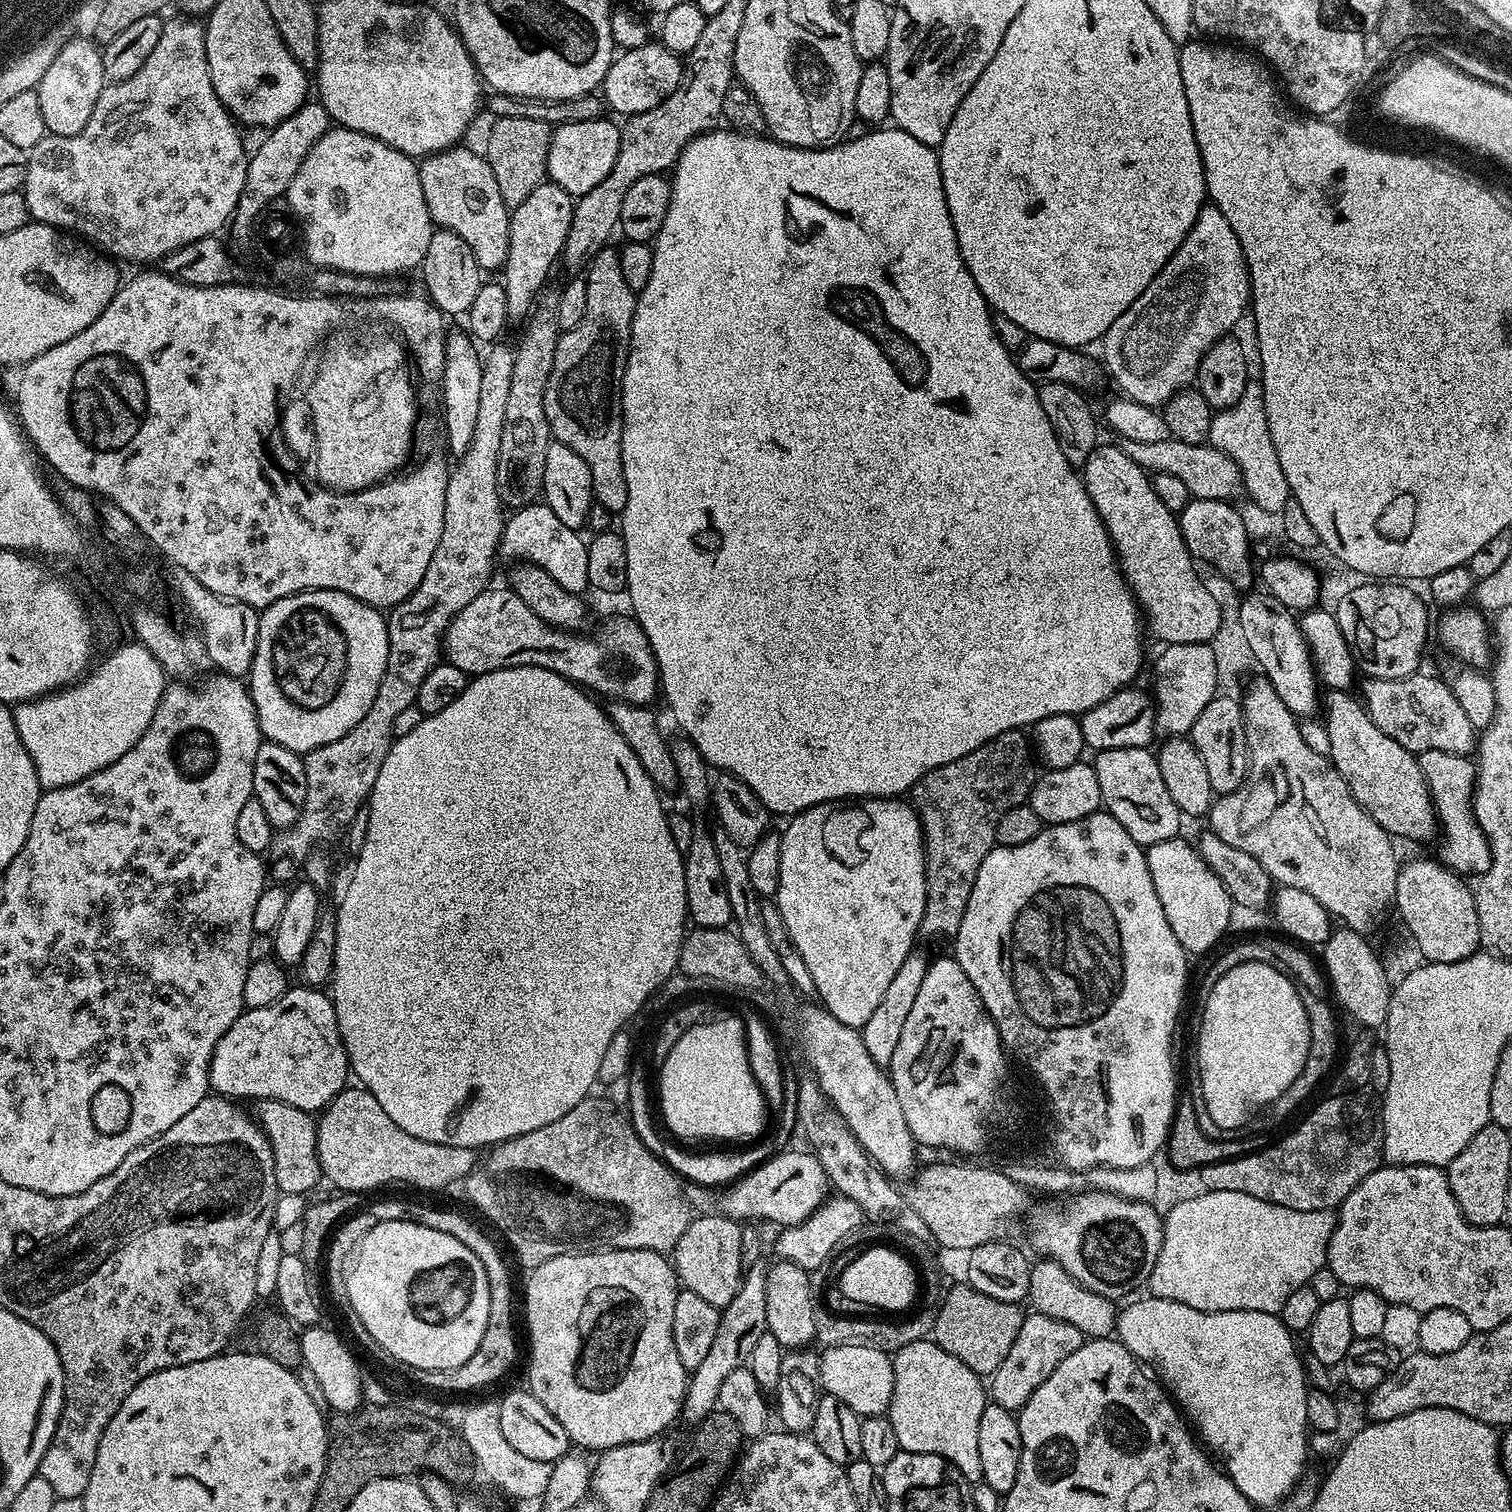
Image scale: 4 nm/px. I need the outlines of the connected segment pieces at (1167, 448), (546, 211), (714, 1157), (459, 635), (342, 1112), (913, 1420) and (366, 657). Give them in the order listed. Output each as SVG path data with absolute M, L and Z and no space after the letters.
M1169 438L1162 442L1134 442L1125 440L1122 444L1124 453L1149 474L1161 472L1174 474L1185 484L1189 497L1194 500L1227 500L1235 501L1235 496L1244 492L1242 474L1234 459L1222 450L1212 447L1208 442L1191 445Z
M551 182L539 184L534 190L534 194L530 194L530 198L526 198L526 202L522 202L510 212L510 250L506 254L506 262L502 269L502 283L506 290L506 310L508 311L509 321L523 321L525 317L531 313L534 307L534 301L544 291L549 283L548 275L552 272L552 263L561 259L564 251L564 243L566 242L566 234L570 230L570 222L572 221L572 210L574 207L574 198L566 190L562 190L562 186Z
M640 1060L633 1061L632 1067L626 1078L628 1084L628 1117L632 1121L635 1133L648 1149L652 1150L656 1155L668 1165L673 1172L683 1179L687 1178L704 1186L727 1185L733 1180L741 1178L744 1174L756 1168L757 1165L763 1164L769 1157L787 1149L787 1144L794 1132L794 1128L798 1126L797 1118L797 1102L798 1102L798 1086L800 1085L800 1072L790 1063L785 1061L782 1066L782 1086L783 1086L783 1102L778 1109L780 1120L778 1128L771 1136L770 1140L764 1141L762 1144L754 1147L752 1150L742 1150L740 1152L706 1152L704 1154L694 1154L688 1152L674 1144L664 1144L663 1138L656 1132L652 1114L648 1108L650 1102L650 1092L648 1090L648 1072Z
M489 586L482 594L478 594L478 598L474 598L474 602L470 602L470 606L463 608L449 622L444 632L442 652L447 663L458 666L458 670L467 672L469 677L481 676L499 668L537 664L540 668L562 674L577 686L588 690L594 688L612 700L625 700L627 704L648 706L653 703L651 700L658 696L660 673L656 671L656 659L651 646L648 645L646 634L635 619L625 616L616 616L613 620L606 621L601 628L594 629L589 636L580 636L584 634L542 622L542 618L538 618L538 614L534 614L530 606L526 606L526 602L522 602L522 598L518 598L518 594L514 594L507 587Z
M363 1086L345 1087L339 1092L327 1108L319 1113L316 1126L316 1149L320 1171L325 1181L333 1184L333 1189L340 1192L358 1192L367 1194L371 1188L380 1188L383 1184L409 1184L412 1188L425 1188L432 1192L435 1188L444 1188L447 1184L463 1181L464 1177L476 1167L478 1152L475 1148L450 1146L426 1142L422 1138L414 1138L414 1134L406 1134L386 1110L378 1103L378 1098L370 1094Z
M925 1338L918 1342L910 1342L910 1346L902 1346L892 1356L892 1369L894 1370L894 1394L887 1410L890 1426L894 1426L894 1434L898 1438L901 1449L906 1452L917 1452L918 1454L938 1454L942 1459L949 1460L951 1464L968 1479L969 1484L978 1484L982 1481L982 1461L978 1455L978 1422L982 1422L982 1410L986 1403L986 1384L981 1377L977 1376L970 1366L965 1366L954 1358L954 1354L946 1354L942 1346L938 1346L935 1340Z
M310 588L274 602L260 612L254 662L246 677L261 737L301 754L338 742L338 738L350 734L350 730L366 718L366 710L374 706L387 661L388 622L381 609L363 604L345 592L325 588Z

